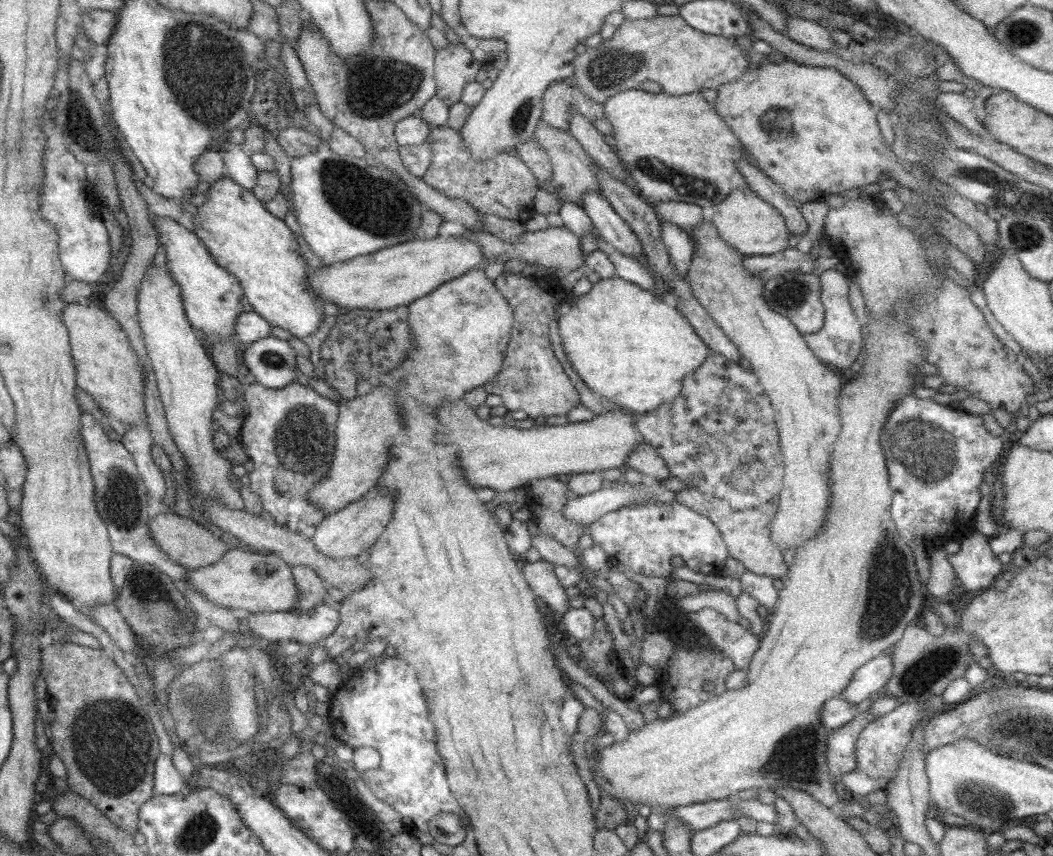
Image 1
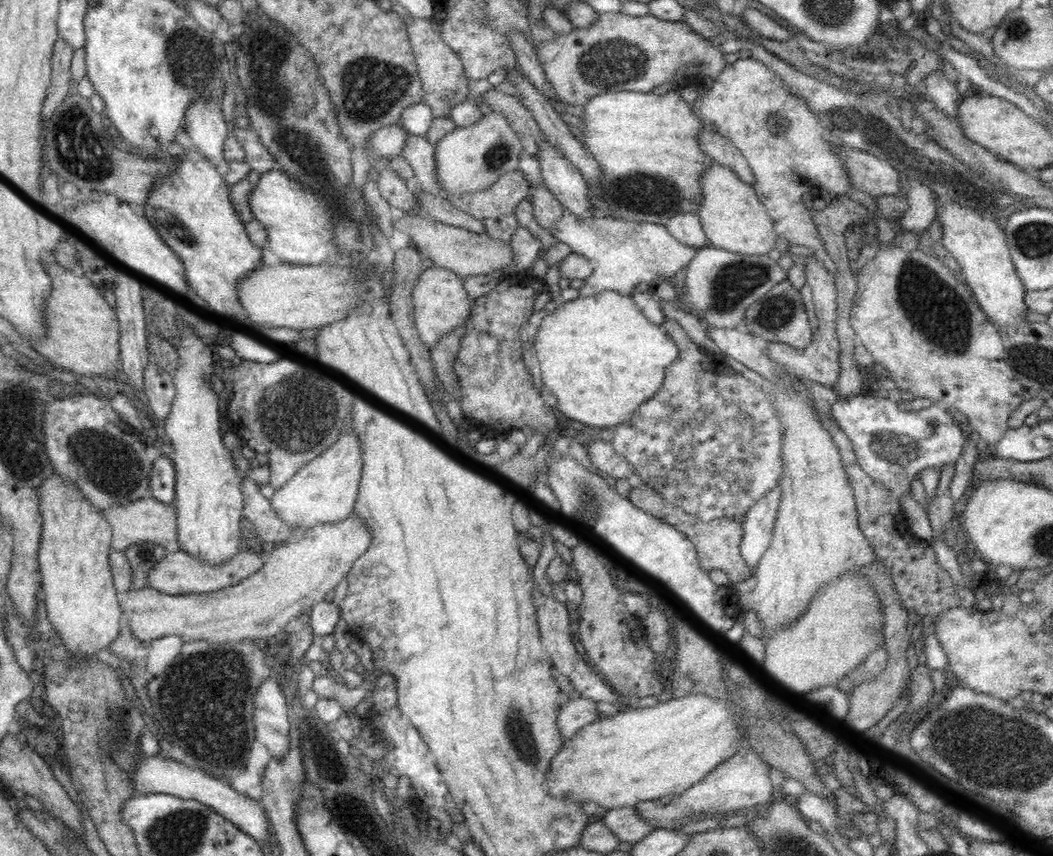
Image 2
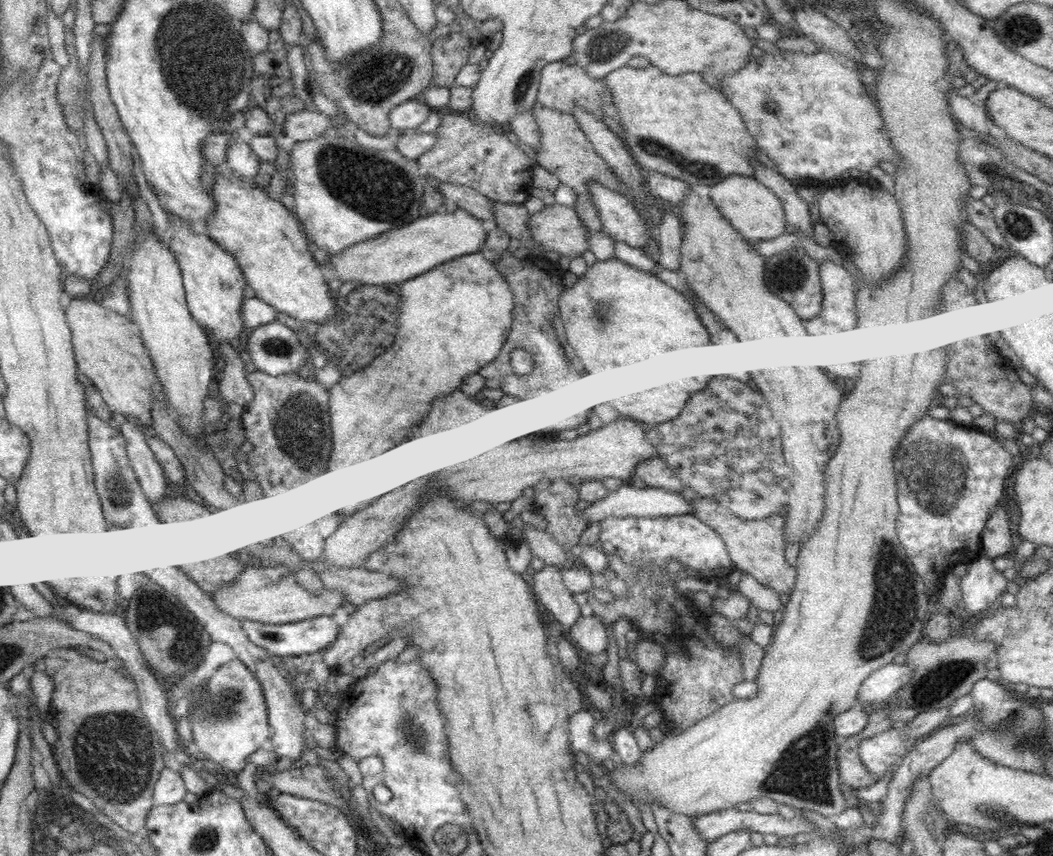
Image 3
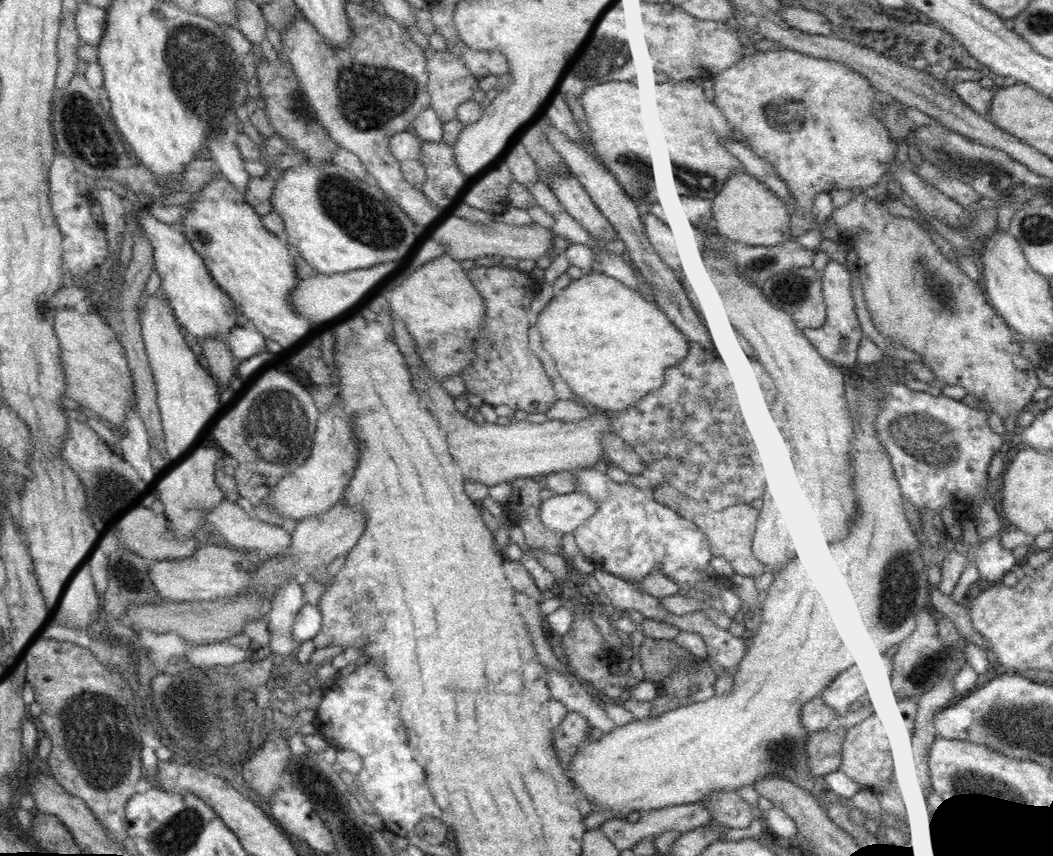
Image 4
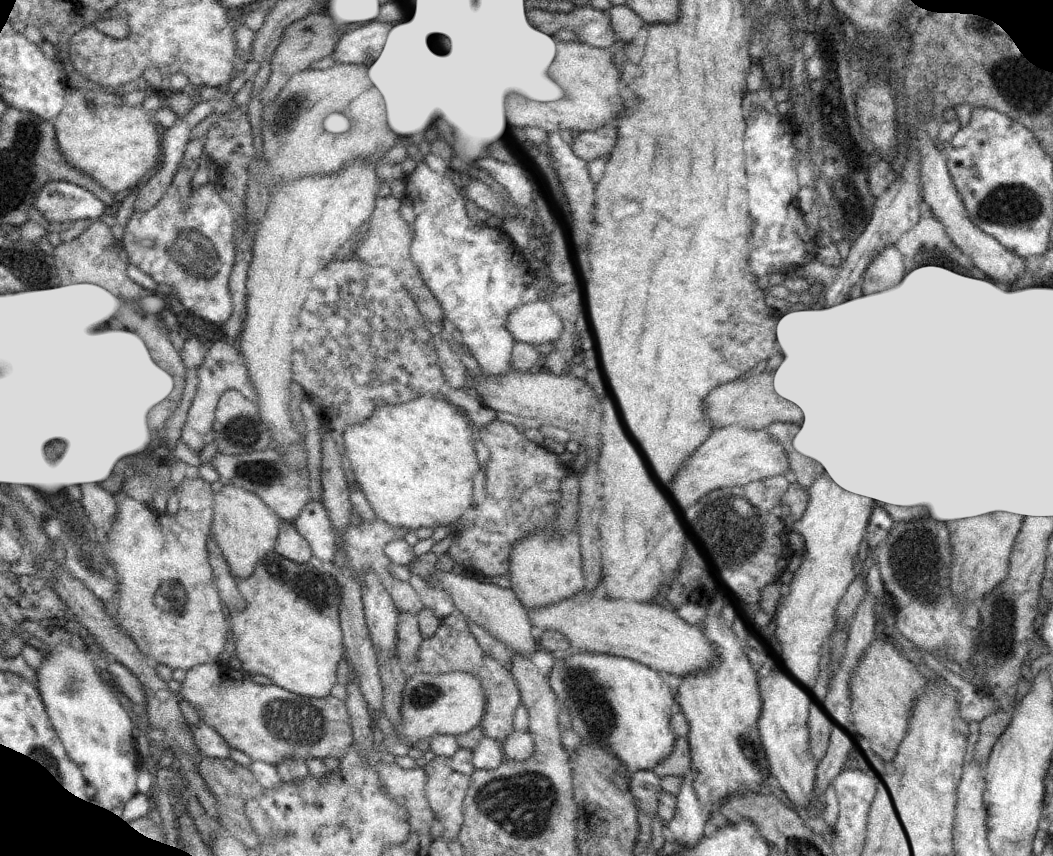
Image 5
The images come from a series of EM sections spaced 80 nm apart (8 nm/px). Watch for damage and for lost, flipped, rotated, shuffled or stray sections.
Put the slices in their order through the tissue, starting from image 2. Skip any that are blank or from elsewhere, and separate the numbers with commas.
2, 5, 4, 1, 3

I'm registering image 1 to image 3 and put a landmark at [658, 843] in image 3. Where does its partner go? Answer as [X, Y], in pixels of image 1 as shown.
[654, 830]

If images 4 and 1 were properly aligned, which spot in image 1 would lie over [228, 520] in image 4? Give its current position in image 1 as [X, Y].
[246, 526]

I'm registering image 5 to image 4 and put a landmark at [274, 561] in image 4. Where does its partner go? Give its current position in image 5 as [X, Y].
[790, 409]

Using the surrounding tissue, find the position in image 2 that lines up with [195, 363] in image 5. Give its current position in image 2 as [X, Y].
[852, 350]

